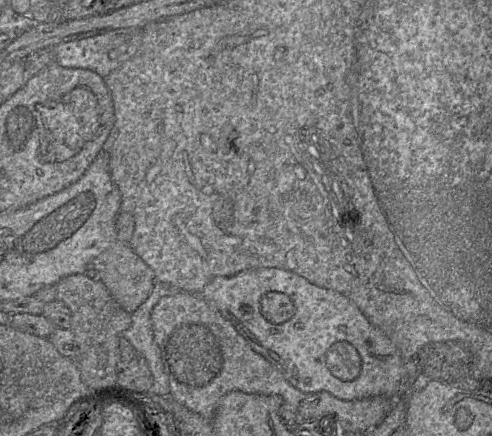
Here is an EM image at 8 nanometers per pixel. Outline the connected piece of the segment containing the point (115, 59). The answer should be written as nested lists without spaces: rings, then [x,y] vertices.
[[[141,28],[114,29],[95,36],[70,40],[54,46],[53,59],[66,68],[83,68],[96,72],[103,78],[132,58],[142,43]]]

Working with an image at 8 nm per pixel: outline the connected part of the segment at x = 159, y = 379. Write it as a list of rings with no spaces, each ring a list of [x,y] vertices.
[[[156,282],[147,300],[131,314],[131,325],[123,332],[123,337],[145,357],[152,372],[153,385],[149,392],[161,396],[170,396],[170,384],[164,371],[160,348],[154,338],[151,313],[160,298],[178,291],[182,290],[162,282]]]

